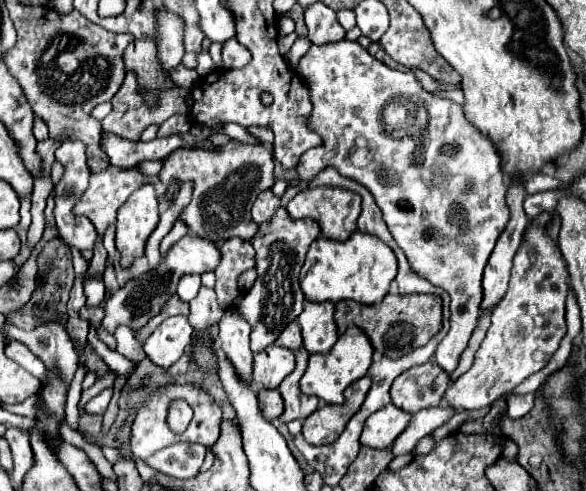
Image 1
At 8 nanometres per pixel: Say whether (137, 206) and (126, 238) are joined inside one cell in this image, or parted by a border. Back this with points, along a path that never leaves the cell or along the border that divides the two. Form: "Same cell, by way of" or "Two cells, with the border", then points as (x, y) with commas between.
Same cell, by way of (132, 223)

